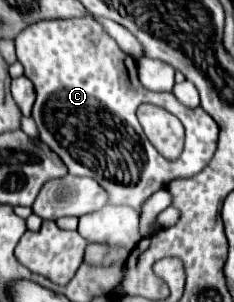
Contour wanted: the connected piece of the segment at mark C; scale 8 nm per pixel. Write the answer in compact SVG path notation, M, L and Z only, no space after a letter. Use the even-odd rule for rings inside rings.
M80 17L80 19L44 19L28 25L22 33L16 35L16 55L18 61L24 65L24 75L32 81L36 89L36 103L32 108L32 119L36 121L40 139L60 155L60 159L66 163L70 175L82 175L92 177L100 183L100 187L108 193L108 203L112 205L130 205L136 211L140 211L142 203L156 193L158 189L164 189L172 179L178 177L192 177L200 173L212 159L216 151L218 141L218 125L216 121L204 113L202 107L188 109L178 103L178 99L172 93L152 93L146 91L136 73L136 61L126 55L114 39L108 37L108 33L102 29L102 25L92 17ZM142 103L160 105L166 111L174 113L184 129L186 129L186 145L182 151L182 161L170 161L162 157L156 147L148 141L144 135L138 119L136 109Z

